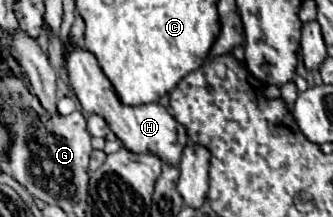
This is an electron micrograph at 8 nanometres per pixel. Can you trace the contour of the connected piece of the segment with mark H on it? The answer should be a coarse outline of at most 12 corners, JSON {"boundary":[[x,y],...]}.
{"boundary":[[84,48],[66,58],[86,112],[130,152],[178,166],[186,128],[160,102],[122,104]]}

